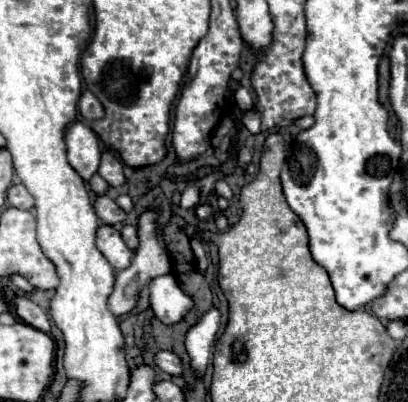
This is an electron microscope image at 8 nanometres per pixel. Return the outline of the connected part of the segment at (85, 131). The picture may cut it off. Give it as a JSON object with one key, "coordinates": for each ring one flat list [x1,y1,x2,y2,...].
{"coordinates":[[76,121,66,133,66,147,68,163,84,181,90,181,100,165,100,143,96,133,88,125]]}

